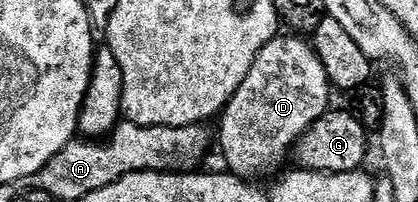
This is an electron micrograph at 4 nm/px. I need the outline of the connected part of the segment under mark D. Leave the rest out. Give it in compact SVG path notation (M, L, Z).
M278 35L260 50L242 85L219 117L219 143L230 174L246 181L257 181L279 170L302 133L330 110L331 84L312 44L297 35Z

